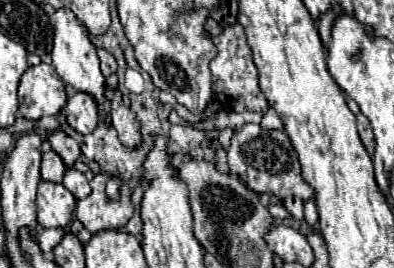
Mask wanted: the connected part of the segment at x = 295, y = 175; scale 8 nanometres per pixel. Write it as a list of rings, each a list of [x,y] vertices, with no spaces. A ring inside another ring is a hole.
[[[244,124],[234,132],[228,148],[230,174],[236,174],[244,186],[256,194],[276,196],[280,200],[294,196],[302,202],[312,198],[312,188],[300,176],[298,154],[282,130],[262,130],[260,124]]]

